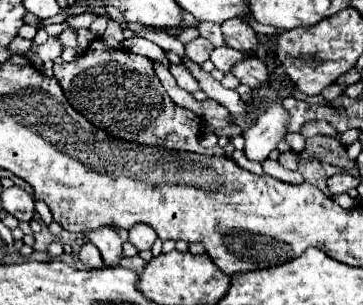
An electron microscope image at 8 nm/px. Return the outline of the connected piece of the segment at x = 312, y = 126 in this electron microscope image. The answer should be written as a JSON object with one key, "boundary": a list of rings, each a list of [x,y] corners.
{"boundary":[[[308,121],[304,127],[302,127],[302,131],[300,131],[306,139],[310,139],[310,137],[314,137],[314,135],[326,135],[326,137],[338,137],[338,133],[332,129],[332,125],[330,123],[326,123],[326,121]]]}

